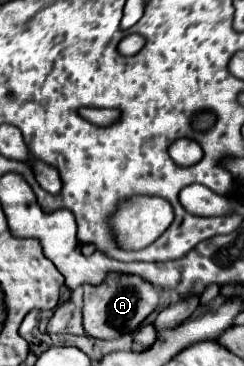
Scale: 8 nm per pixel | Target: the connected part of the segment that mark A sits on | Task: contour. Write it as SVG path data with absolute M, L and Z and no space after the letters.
M107 273L105 283L83 285L85 303L83 303L83 327L85 333L97 339L117 339L123 331L135 331L141 321L159 305L157 289L141 279L139 275L127 273Z

